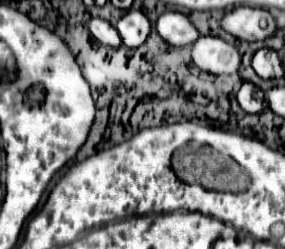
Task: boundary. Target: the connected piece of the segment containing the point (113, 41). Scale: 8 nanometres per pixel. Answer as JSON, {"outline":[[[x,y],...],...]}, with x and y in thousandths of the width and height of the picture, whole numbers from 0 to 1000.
{"outline":[[[323,76],[316,84],[316,124],[323,141],[358,173],[358,181],[379,181],[379,189],[428,189],[428,157],[414,141],[414,124],[379,92],[379,84],[358,84],[358,76]]]}

